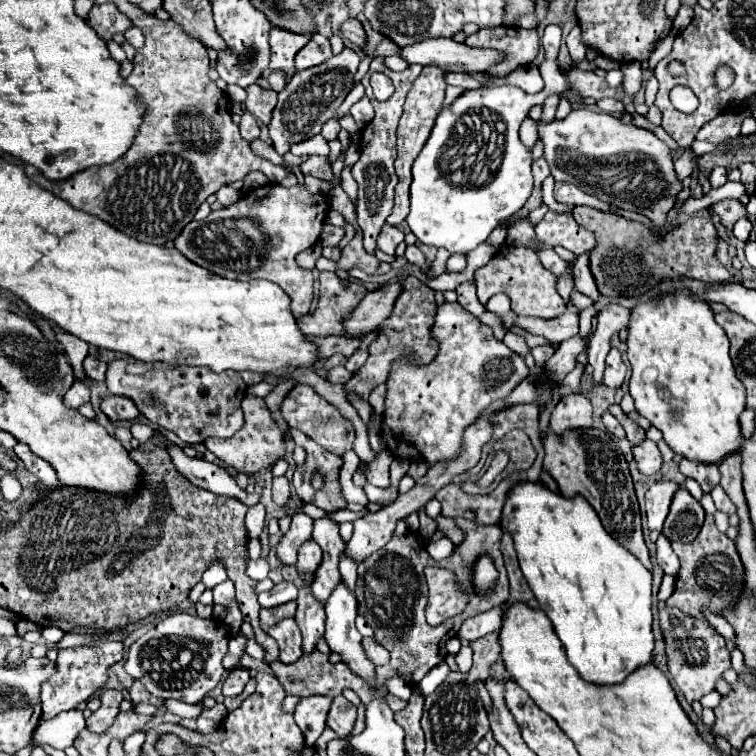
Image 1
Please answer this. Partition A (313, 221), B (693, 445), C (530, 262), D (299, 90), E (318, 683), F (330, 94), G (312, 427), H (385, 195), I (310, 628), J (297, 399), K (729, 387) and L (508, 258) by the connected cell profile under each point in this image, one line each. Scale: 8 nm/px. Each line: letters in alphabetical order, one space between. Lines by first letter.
A
B K
C L
D F
E
G J
H
I

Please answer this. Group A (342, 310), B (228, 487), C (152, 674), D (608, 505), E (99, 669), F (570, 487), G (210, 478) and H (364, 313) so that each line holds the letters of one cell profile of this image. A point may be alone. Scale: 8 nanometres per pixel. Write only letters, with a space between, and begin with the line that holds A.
A
B G
C
D F
E
H

